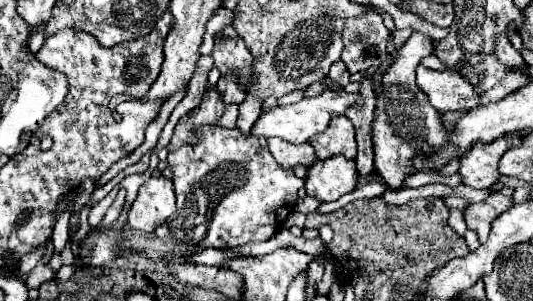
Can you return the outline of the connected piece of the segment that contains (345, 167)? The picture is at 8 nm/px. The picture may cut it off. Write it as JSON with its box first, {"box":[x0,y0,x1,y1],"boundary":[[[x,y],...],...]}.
{"box":[305,157,357,201],"boundary":[[[329,157],[325,161],[315,161],[307,169],[305,189],[307,195],[321,201],[335,201],[357,187],[357,167],[355,161],[345,157]]]}

